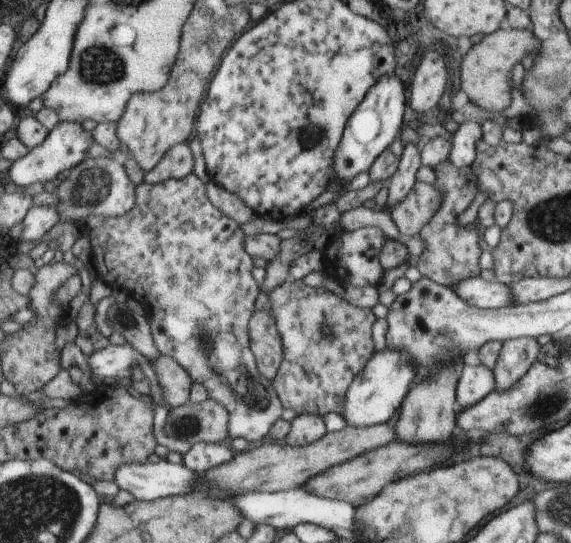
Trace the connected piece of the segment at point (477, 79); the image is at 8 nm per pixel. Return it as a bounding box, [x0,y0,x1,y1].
[461,26,541,114]

